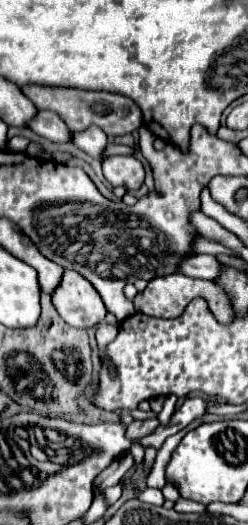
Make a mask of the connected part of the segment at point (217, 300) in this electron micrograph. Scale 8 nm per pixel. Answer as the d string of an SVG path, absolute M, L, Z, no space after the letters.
M168 274L168 276L158 276L152 278L146 286L146 290L138 292L134 298L134 308L136 312L148 314L148 316L158 316L158 318L174 318L180 316L186 308L186 304L194 298L194 296L206 296L210 310L214 312L214 316L218 316L218 320L222 320L224 324L230 322L230 302L226 300L226 294L222 292L222 288L214 288L214 284L210 280L196 280L196 278L188 278L184 274Z

